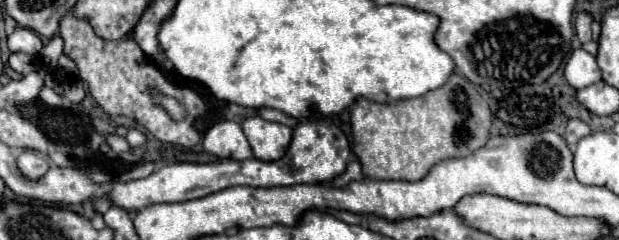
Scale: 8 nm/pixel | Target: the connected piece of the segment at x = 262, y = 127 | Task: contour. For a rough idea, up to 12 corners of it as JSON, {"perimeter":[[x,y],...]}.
{"perimeter":[[246,118],[242,130],[258,160],[286,154],[292,128]]}

